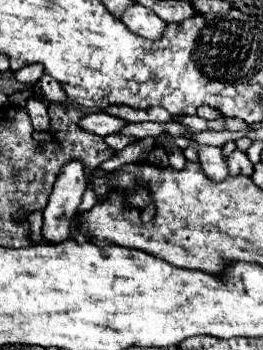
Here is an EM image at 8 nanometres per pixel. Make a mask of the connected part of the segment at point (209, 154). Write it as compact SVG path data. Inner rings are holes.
M202 145L198 151L198 157L200 157L200 167L206 177L210 177L212 181L224 181L228 177L228 167L222 157L222 147Z

